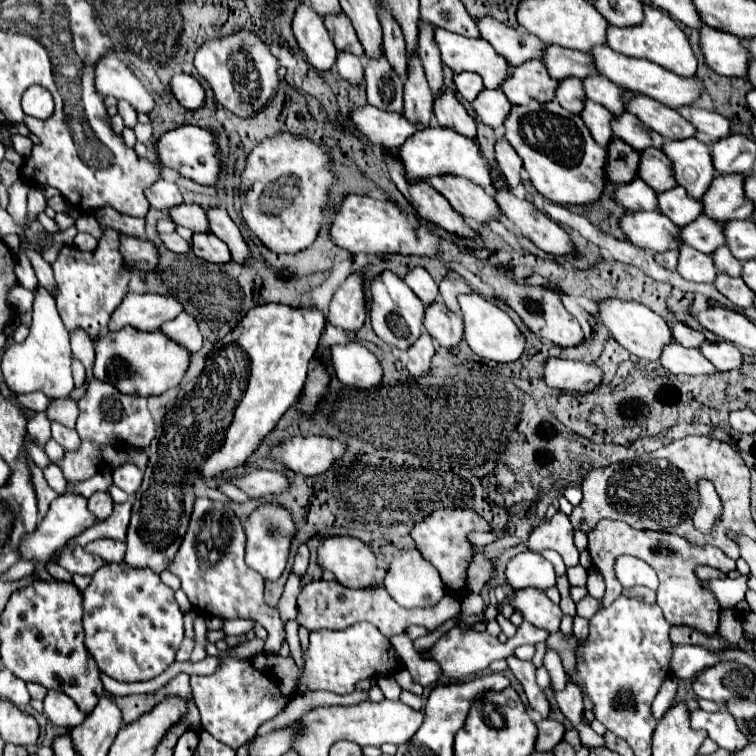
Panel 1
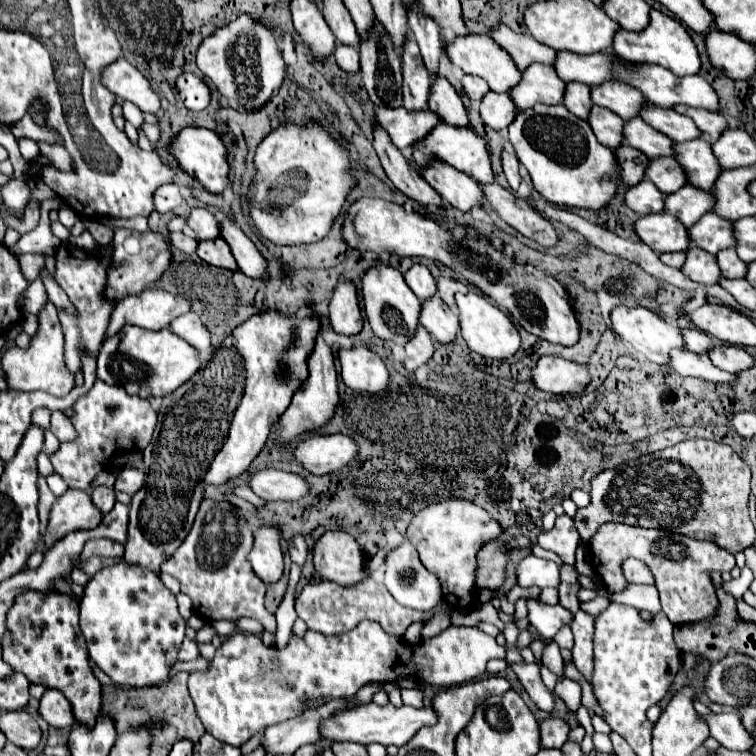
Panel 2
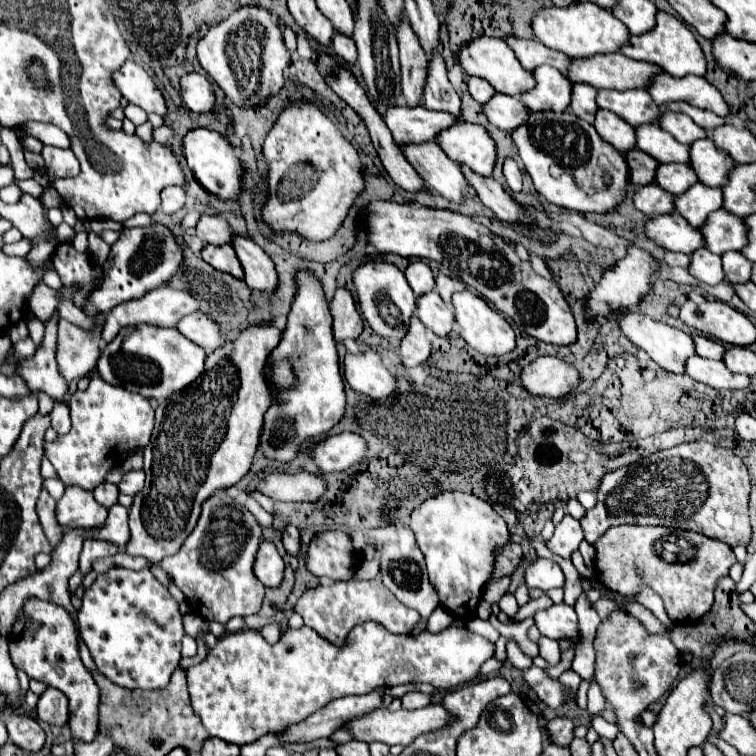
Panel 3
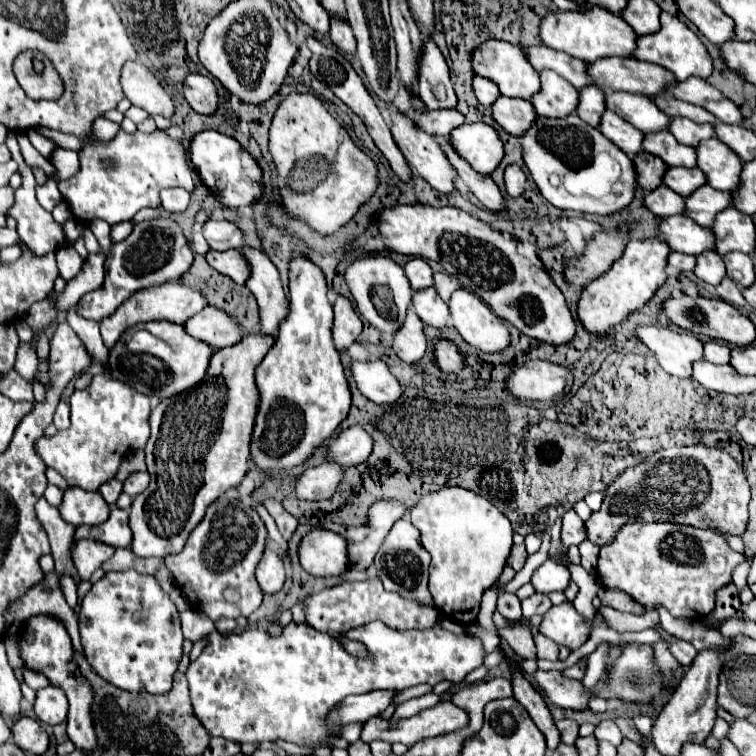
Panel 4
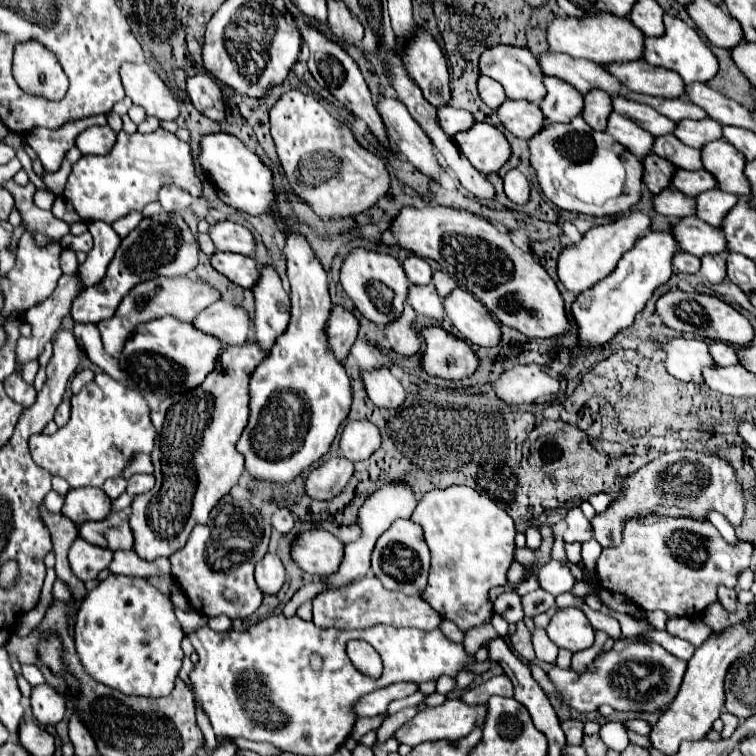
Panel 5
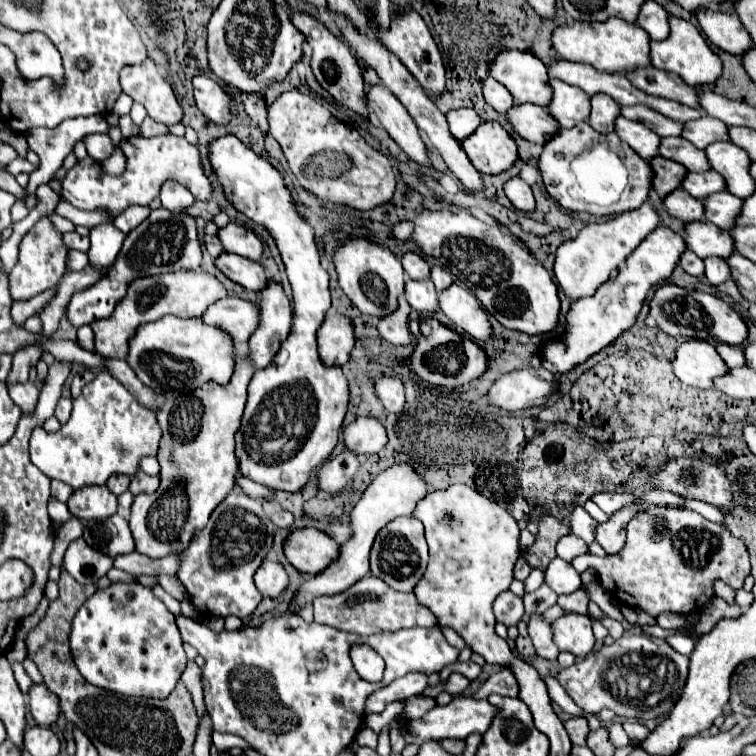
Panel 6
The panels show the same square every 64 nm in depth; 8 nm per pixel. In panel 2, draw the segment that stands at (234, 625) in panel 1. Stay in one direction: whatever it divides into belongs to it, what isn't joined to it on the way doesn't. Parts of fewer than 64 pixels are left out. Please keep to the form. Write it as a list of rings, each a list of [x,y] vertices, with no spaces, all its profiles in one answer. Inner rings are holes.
[[[220,620],[220,622],[212,622],[212,626],[214,626],[214,630],[218,632],[220,638],[228,638],[228,636],[232,636],[236,632],[233,621]]]

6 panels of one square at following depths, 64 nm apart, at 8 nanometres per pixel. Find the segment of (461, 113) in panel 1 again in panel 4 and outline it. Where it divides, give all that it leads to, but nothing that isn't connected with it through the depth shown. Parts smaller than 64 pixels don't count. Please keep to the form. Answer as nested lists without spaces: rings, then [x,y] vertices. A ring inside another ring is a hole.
[[[424,38],[418,58],[418,94],[428,110],[454,108],[456,94],[446,60],[432,38]]]

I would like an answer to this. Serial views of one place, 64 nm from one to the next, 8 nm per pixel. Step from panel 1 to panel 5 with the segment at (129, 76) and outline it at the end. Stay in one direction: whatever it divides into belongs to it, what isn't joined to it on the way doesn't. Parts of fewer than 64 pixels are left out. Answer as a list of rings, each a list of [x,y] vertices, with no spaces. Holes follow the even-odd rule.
[[[126,62],[120,68],[120,76],[126,96],[132,98],[134,104],[142,106],[148,116],[154,116],[158,120],[176,120],[180,116],[180,108],[170,88],[160,80],[148,62]]]

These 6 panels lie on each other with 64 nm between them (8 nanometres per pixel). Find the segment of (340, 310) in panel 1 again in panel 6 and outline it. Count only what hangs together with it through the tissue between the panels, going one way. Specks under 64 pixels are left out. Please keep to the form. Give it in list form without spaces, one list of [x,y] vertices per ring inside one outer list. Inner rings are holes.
[[[330,312],[318,330],[318,354],[324,366],[344,366],[354,348],[352,322],[336,312]]]

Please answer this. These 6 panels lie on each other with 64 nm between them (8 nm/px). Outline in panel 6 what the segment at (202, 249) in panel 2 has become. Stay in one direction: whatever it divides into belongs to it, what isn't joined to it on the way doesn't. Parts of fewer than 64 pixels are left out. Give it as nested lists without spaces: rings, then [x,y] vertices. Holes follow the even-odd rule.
[[[224,252],[218,260],[216,266],[234,282],[242,284],[248,290],[254,292],[262,292],[268,286],[268,276],[266,270],[260,262],[248,260],[244,256],[236,256],[236,254],[228,254]]]

